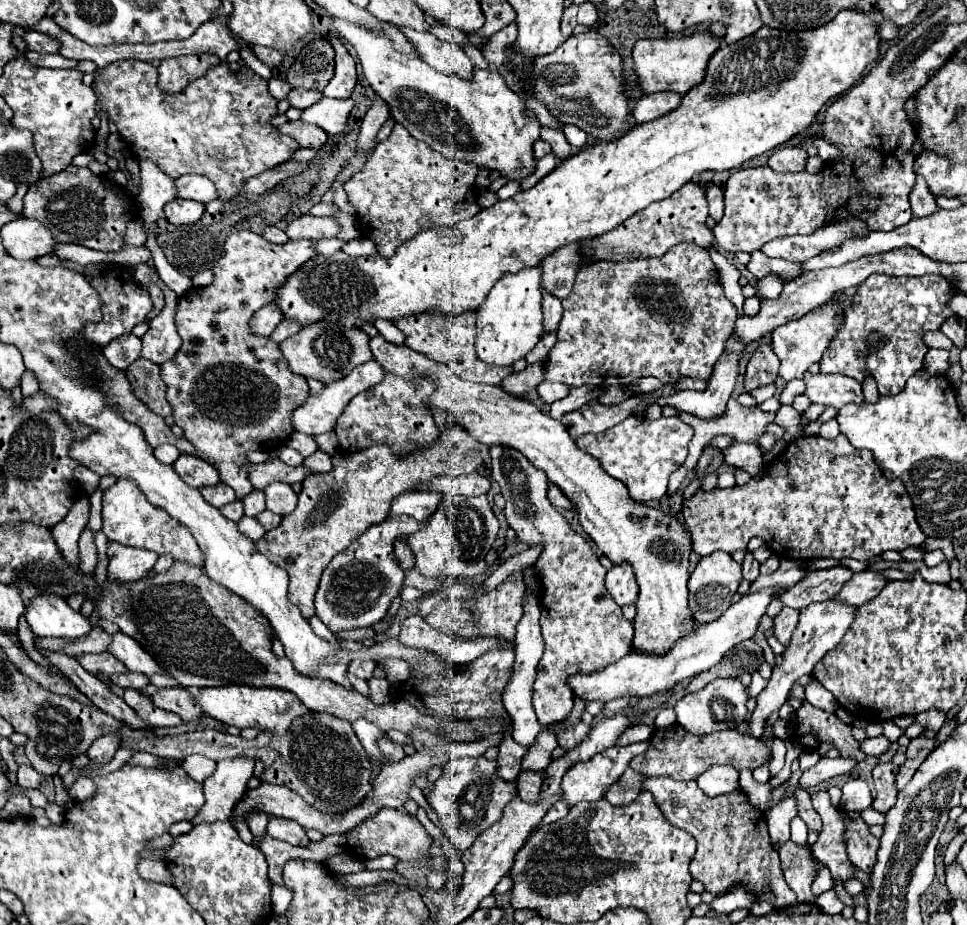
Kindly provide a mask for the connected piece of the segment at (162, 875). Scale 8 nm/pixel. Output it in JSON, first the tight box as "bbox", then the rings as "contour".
{"bbox":[138,859,171,885],"contour":[[[141,859],[138,865],[138,873],[144,880],[171,885],[170,873],[166,870],[166,864],[161,860]]]}

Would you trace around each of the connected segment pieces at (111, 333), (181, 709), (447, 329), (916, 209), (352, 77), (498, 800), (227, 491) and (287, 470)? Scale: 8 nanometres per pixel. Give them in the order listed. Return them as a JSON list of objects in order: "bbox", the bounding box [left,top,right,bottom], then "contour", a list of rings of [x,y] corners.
[{"bbox":[84,264,152,346],"contour":[[[90,264],[90,266],[86,266],[84,274],[92,282],[92,286],[96,286],[96,290],[102,298],[102,314],[104,314],[102,322],[84,326],[86,338],[92,340],[94,344],[106,346],[110,340],[114,340],[122,334],[130,334],[132,328],[140,322],[144,322],[144,318],[152,310],[152,300],[150,300],[148,292],[142,292],[142,286],[134,280],[134,276],[128,272],[128,268],[124,268],[124,266],[100,268],[96,264]]]},{"bbox":[152,688,202,722],"contour":[[[160,688],[152,700],[156,706],[170,710],[182,718],[182,722],[200,722],[202,720],[202,710],[194,702],[194,698],[184,690],[184,688]]]},{"bbox":[394,312,512,384],"contour":[[[466,312],[460,314],[458,318],[452,316],[438,316],[438,314],[414,314],[414,316],[406,316],[396,320],[394,324],[404,332],[406,340],[404,344],[420,354],[426,354],[428,358],[436,360],[436,362],[444,362],[448,364],[458,378],[462,380],[470,380],[470,382],[486,382],[486,384],[500,384],[508,374],[512,374],[512,368],[500,368],[500,366],[488,366],[482,364],[476,358],[476,348],[474,348],[474,340],[476,340],[476,316],[474,312]]]},{"bbox":[910,178,938,218],"contour":[[[916,178],[916,186],[910,194],[910,204],[912,204],[912,214],[916,218],[926,218],[926,216],[932,216],[938,206],[936,206],[936,200],[934,196],[930,194],[928,186],[924,186],[924,178]]]},{"bbox":[324,34,356,98],"contour":[[[328,34],[328,40],[336,52],[336,58],[334,58],[336,70],[334,70],[332,80],[324,88],[324,94],[328,98],[350,98],[350,92],[356,86],[356,62],[348,54],[348,50],[340,38]]]},{"bbox":[430,756,518,854],"contour":[[[484,756],[458,758],[444,766],[440,780],[434,784],[430,804],[444,826],[444,834],[454,842],[458,854],[462,854],[476,840],[476,834],[480,834],[480,830],[486,830],[498,822],[502,806],[518,794],[516,784],[502,780],[496,774],[496,768],[498,764],[494,760],[486,760]]]},{"bbox":[200,482,236,508],"contour":[[[220,482],[220,484],[216,484],[216,486],[202,488],[200,492],[202,492],[204,500],[206,500],[206,502],[210,502],[212,506],[216,506],[216,508],[220,508],[220,506],[224,506],[224,504],[228,504],[228,502],[234,502],[234,500],[236,500],[234,490],[232,490],[228,484],[222,484],[222,482]]]},{"bbox":[246,460,308,490],"contour":[[[266,460],[262,464],[248,462],[246,468],[248,468],[248,480],[256,490],[264,490],[272,482],[286,482],[286,484],[302,482],[308,476],[308,470],[304,470],[302,466],[292,468],[282,460]]]}]

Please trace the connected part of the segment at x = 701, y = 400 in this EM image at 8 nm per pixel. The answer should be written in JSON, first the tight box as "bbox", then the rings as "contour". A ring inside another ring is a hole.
{"bbox":[632,332,746,420],"contour":[[[732,332],[732,334],[728,336],[728,340],[726,340],[726,346],[724,346],[722,356],[718,358],[718,362],[716,362],[716,366],[714,366],[714,374],[712,374],[712,378],[710,378],[710,384],[708,384],[708,390],[706,390],[706,392],[692,392],[692,390],[676,392],[676,394],[670,394],[670,396],[656,398],[656,400],[652,400],[652,402],[640,402],[632,412],[634,412],[634,414],[640,414],[640,412],[644,412],[650,404],[658,404],[658,406],[662,406],[662,408],[664,408],[664,406],[672,406],[672,408],[676,408],[678,412],[688,412],[688,414],[692,414],[692,416],[696,416],[696,418],[702,418],[702,420],[712,420],[712,418],[722,416],[724,410],[726,410],[726,402],[728,402],[728,398],[730,398],[732,390],[734,390],[734,384],[736,384],[736,378],[738,378],[738,362],[740,362],[740,358],[742,358],[744,350],[746,350],[746,344],[736,336],[736,332]]]}

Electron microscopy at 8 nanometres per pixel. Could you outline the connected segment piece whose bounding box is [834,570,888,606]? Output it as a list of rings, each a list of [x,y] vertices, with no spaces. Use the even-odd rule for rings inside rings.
[[[870,570],[860,572],[860,574],[854,574],[852,580],[848,580],[848,586],[844,586],[844,590],[834,600],[852,602],[856,606],[862,606],[870,598],[876,598],[886,584],[888,584],[888,578],[882,574],[876,574]]]

